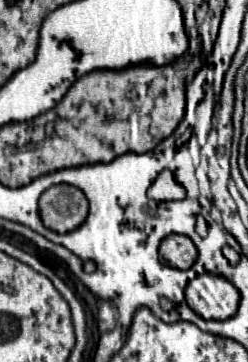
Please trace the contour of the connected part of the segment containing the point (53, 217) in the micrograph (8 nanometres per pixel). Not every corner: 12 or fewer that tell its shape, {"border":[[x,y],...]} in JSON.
{"border":[[78,187],[42,193],[40,219],[56,233],[80,227],[88,199]]}

